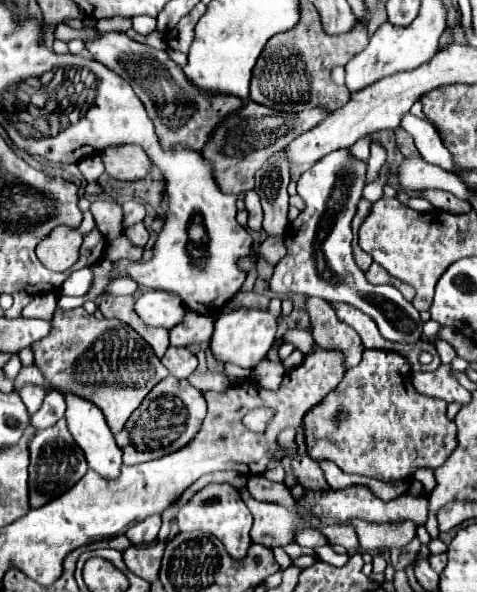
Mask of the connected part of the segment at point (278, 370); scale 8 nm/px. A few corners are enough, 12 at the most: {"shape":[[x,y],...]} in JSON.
{"shape":[[262,361],[256,367],[260,385],[278,391],[284,375],[282,363]]}

